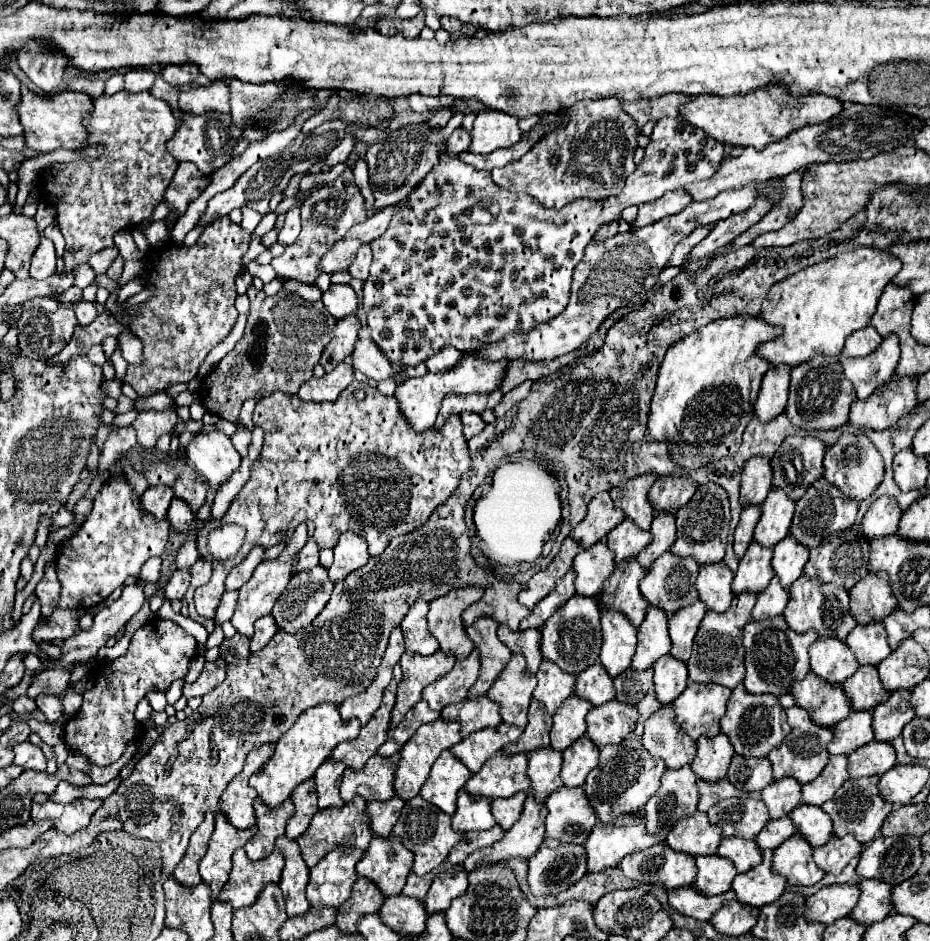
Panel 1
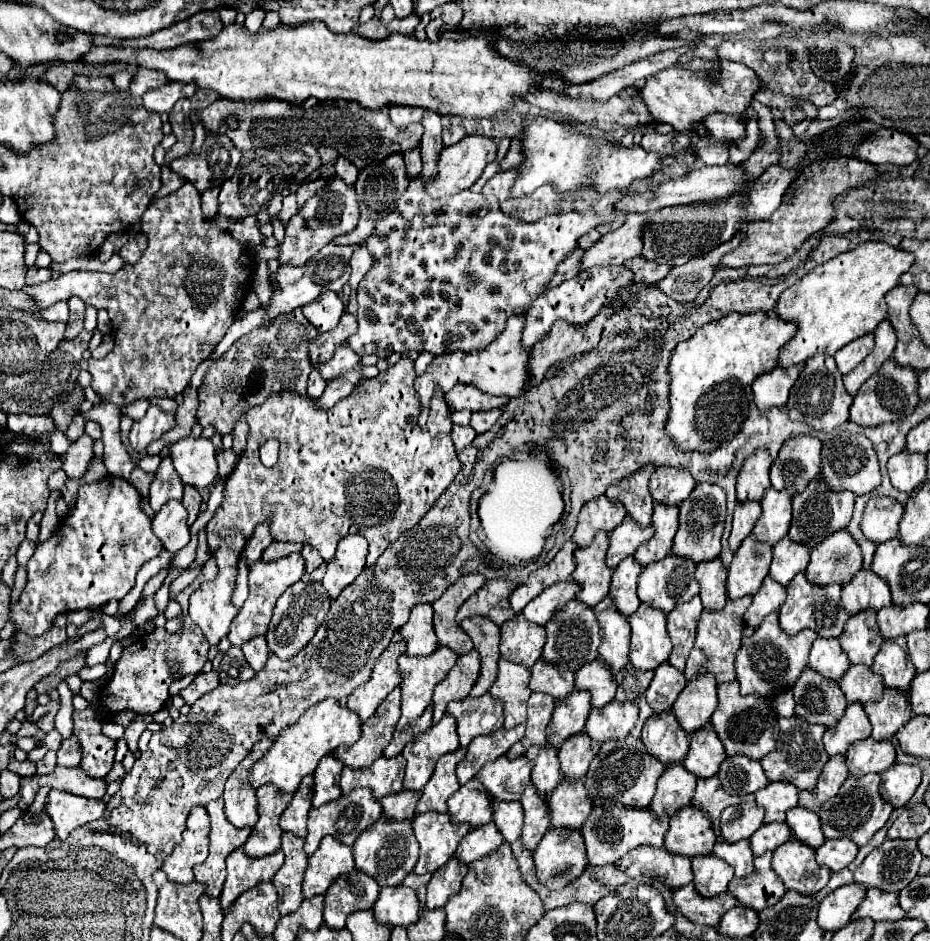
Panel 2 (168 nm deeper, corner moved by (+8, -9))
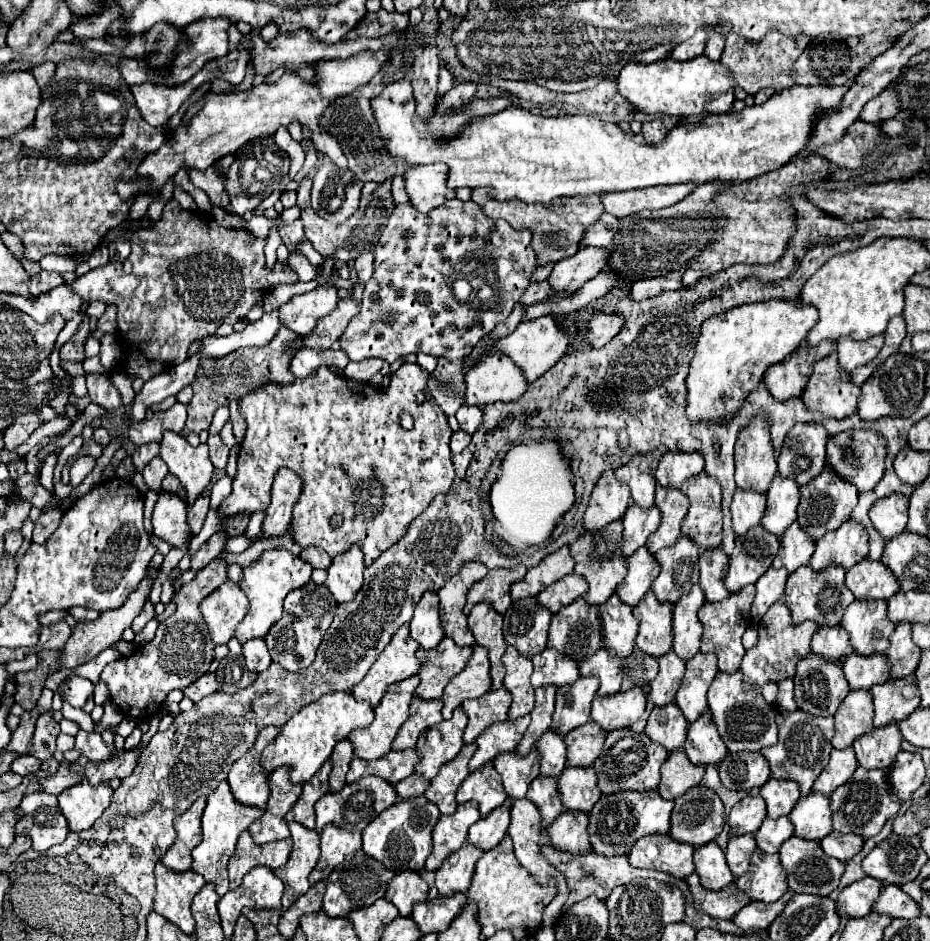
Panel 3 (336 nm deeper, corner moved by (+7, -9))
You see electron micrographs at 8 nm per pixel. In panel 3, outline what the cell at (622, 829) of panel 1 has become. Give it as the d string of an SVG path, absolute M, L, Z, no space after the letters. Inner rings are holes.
M656 789L652 791L618 791L612 795L602 795L594 809L588 813L588 833L590 845L594 853L616 857L626 855L634 847L634 843L648 835L666 835L670 829L670 813L672 801L666 801L658 795Z

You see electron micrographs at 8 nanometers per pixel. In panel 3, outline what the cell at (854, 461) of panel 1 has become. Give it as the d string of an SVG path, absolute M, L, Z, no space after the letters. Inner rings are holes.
M854 429L844 431L838 435L832 435L826 445L826 463L838 477L844 481L850 481L858 487L858 491L872 491L880 479L884 477L884 457L886 457L886 443L880 433L866 431L866 429Z

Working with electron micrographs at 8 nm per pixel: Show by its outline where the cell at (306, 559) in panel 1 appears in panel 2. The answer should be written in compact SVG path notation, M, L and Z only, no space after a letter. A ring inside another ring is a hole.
M303 545L301 555L303 555L303 559L305 559L305 569L307 569L307 573L311 573L313 569L317 569L317 567L323 563L323 557L319 555L319 551L317 551L313 545Z

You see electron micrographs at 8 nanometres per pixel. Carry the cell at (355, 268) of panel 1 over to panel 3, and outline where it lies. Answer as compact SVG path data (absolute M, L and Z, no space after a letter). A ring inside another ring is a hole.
M372 251L360 253L360 255L356 257L356 261L354 261L354 269L356 269L356 273L358 273L360 283L366 283L366 281L372 277L372 271L374 271L372 261L374 261L374 253L372 253Z

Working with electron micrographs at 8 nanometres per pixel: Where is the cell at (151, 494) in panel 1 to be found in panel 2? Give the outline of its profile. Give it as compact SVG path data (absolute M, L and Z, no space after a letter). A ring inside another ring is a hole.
M167 457L167 459L161 461L161 465L159 465L157 473L155 473L155 479L151 483L149 505L157 513L161 509L161 505L165 505L167 501L171 501L171 499L181 501L181 497L183 497L181 479L177 477L177 473L173 469L173 463Z

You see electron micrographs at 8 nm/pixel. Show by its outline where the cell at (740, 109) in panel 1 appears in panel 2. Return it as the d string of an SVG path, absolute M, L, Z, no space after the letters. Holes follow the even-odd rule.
M693 57L691 63L675 65L671 69L665 69L645 81L645 85L639 91L639 97L647 105L649 113L657 124L666 123L676 131L691 131L695 121L701 121L701 117L707 117L709 113L733 113L743 115L749 107L753 93L759 89L757 75L745 67L743 63L719 59L717 77L711 77L713 61Z

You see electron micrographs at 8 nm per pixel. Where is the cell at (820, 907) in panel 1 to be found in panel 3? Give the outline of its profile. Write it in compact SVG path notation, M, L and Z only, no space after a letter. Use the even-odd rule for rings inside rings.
M864 877L848 887L844 887L836 899L836 909L840 917L864 917L856 913L870 913L874 899L878 899L882 881Z

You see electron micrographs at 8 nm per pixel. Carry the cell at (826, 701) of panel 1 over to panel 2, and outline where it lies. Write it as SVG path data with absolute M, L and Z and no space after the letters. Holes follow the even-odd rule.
M805 667L793 685L795 715L809 723L833 727L847 707L847 699L839 683L823 677L811 667Z

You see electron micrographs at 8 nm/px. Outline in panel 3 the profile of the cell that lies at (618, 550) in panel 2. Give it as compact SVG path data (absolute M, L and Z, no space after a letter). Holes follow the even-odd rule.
M632 505L624 513L622 523L624 523L622 555L630 557L638 547L646 545L646 541L652 533L656 533L656 529L660 525L660 511L658 511L658 507L644 511L638 505Z

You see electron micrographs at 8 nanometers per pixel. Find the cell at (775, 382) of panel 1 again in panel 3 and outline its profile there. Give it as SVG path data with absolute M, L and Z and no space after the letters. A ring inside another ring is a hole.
M822 341L818 347L800 345L782 363L776 363L770 369L766 369L762 383L778 401L788 401L790 397L800 397L802 389L808 383L808 377L812 373L812 365L818 359L830 355L830 351L834 347L836 345L830 341Z

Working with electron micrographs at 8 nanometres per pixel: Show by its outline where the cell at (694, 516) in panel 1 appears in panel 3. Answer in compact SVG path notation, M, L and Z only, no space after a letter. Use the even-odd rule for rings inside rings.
M700 473L686 485L690 499L688 515L682 521L680 537L698 543L700 549L716 549L722 543L722 511L720 485L714 477Z

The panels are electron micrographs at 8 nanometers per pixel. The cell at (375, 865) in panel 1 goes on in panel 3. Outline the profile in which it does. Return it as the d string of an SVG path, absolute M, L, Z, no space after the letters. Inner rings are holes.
M416 797L408 801L398 801L390 809L382 811L370 825L362 831L362 851L368 857L380 861L386 869L400 873L400 871L420 871L424 867L426 857L432 849L432 827L440 817L438 807L428 801L426 797Z

